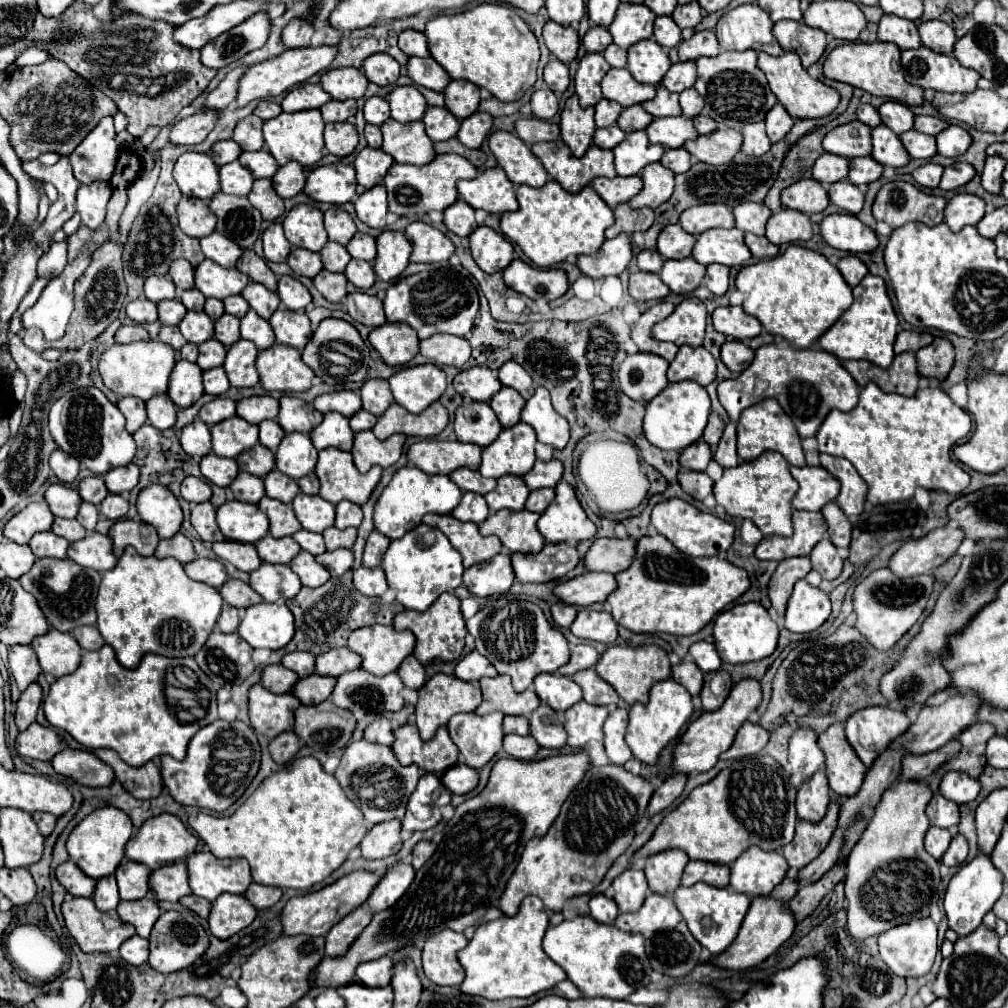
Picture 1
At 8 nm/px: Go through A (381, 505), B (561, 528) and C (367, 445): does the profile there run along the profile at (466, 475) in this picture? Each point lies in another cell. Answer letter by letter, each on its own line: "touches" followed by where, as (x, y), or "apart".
A: touches (454, 483)
B: apart
C: apart

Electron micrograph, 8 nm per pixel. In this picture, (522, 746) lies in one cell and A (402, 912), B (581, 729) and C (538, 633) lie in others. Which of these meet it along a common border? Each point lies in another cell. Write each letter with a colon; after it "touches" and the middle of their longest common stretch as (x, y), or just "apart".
A: touches (518, 758)
B: apart
C: apart

